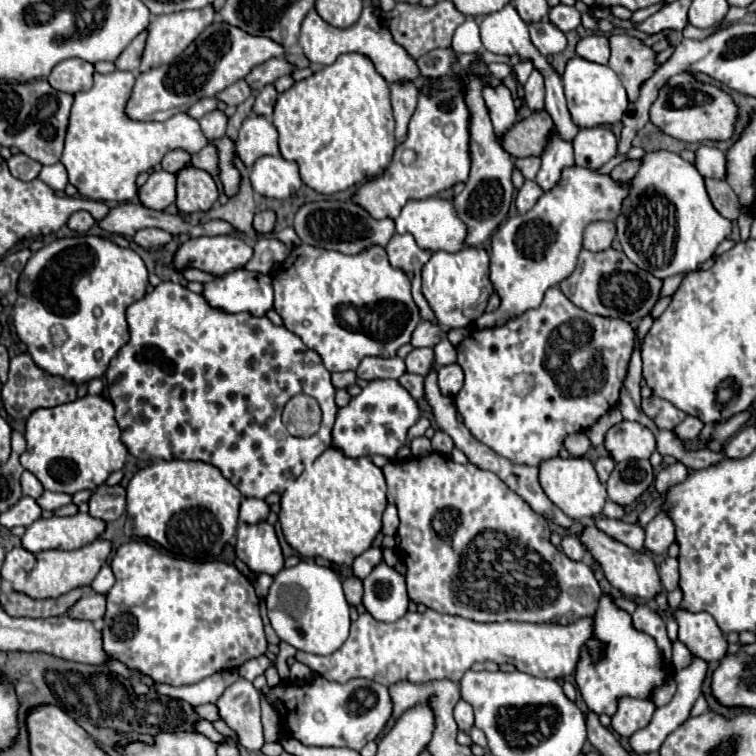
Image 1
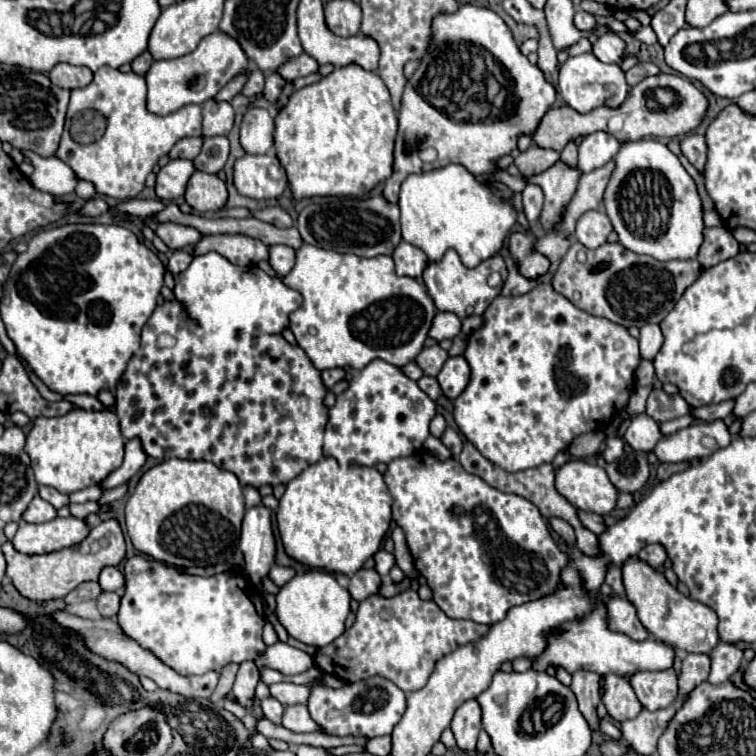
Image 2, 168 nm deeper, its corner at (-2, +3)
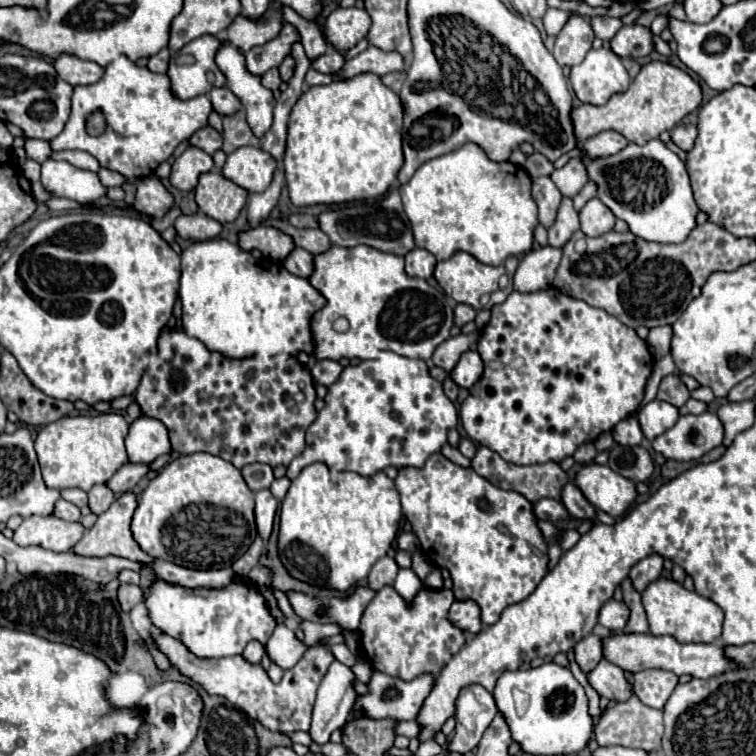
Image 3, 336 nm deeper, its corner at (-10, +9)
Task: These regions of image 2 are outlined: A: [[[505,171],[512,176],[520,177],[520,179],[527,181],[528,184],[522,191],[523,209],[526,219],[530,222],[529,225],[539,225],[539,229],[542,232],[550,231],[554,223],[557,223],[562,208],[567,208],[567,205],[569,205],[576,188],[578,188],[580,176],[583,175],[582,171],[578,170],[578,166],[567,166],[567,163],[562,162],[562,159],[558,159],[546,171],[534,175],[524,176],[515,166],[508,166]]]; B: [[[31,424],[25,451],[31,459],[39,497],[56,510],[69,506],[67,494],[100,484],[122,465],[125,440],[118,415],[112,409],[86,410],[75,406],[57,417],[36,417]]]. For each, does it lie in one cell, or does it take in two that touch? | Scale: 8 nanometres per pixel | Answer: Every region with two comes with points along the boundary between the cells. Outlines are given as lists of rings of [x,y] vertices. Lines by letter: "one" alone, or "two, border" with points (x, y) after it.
A: two, border (528, 183), (537, 184), (542, 191), (543, 201), (538, 218), (539, 224)
B: two, border (37, 484), (53, 486), (66, 494)

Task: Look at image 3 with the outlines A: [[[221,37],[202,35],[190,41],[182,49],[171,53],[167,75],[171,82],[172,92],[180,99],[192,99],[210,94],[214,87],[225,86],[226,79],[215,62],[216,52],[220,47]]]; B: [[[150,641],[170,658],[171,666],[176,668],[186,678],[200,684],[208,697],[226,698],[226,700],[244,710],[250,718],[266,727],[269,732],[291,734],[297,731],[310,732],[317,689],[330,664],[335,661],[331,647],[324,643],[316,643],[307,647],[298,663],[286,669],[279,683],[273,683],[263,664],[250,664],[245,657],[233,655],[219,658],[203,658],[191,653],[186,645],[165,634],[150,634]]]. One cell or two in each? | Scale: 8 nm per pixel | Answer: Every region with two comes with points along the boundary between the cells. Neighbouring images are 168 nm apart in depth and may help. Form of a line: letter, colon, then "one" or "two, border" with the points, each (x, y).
A: one
B: one

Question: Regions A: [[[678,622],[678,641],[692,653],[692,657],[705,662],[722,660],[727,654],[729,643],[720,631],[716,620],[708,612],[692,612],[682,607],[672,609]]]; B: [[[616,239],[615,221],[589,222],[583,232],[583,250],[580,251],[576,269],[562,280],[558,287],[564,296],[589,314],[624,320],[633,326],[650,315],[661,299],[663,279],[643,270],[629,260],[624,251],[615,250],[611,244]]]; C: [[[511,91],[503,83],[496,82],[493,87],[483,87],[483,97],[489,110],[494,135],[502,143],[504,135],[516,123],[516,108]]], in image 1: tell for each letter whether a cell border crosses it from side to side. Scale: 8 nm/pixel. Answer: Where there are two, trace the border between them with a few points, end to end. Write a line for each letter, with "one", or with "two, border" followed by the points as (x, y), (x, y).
A: one
B: two, border (611, 247), (599, 251), (583, 249)
C: one

